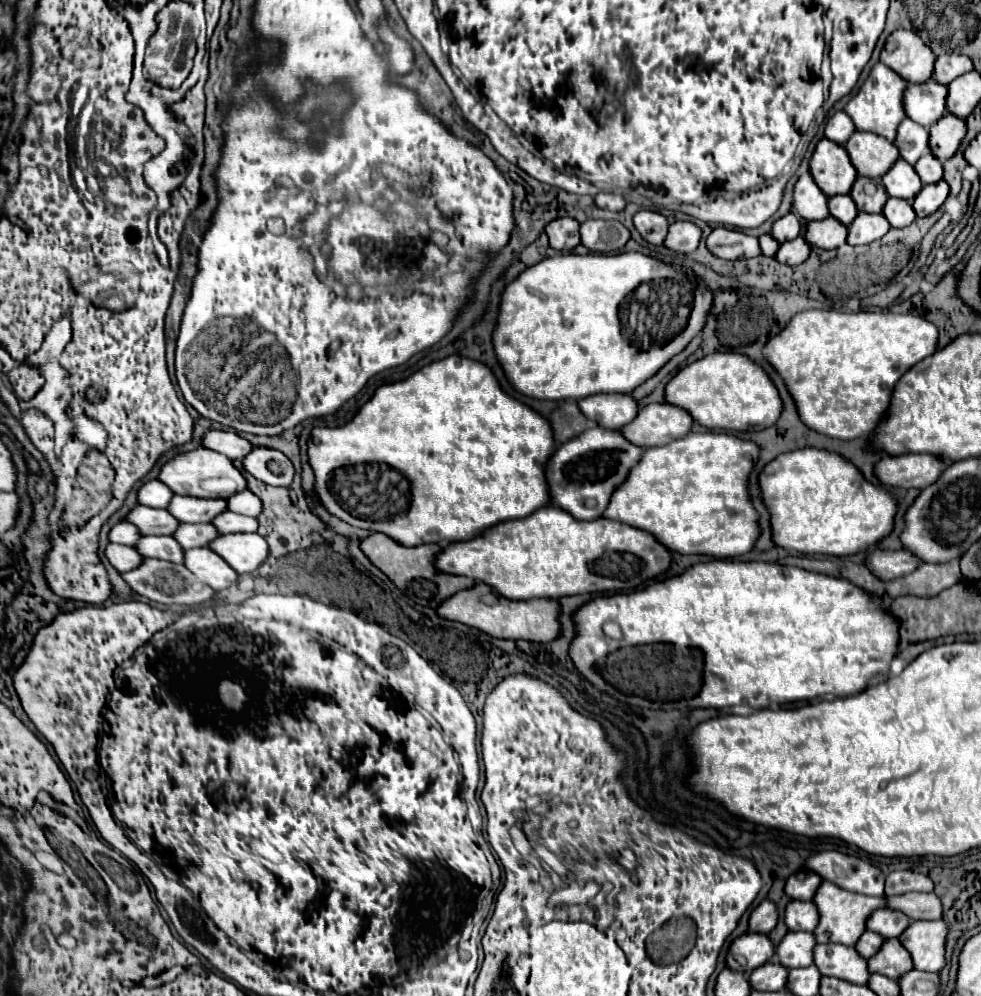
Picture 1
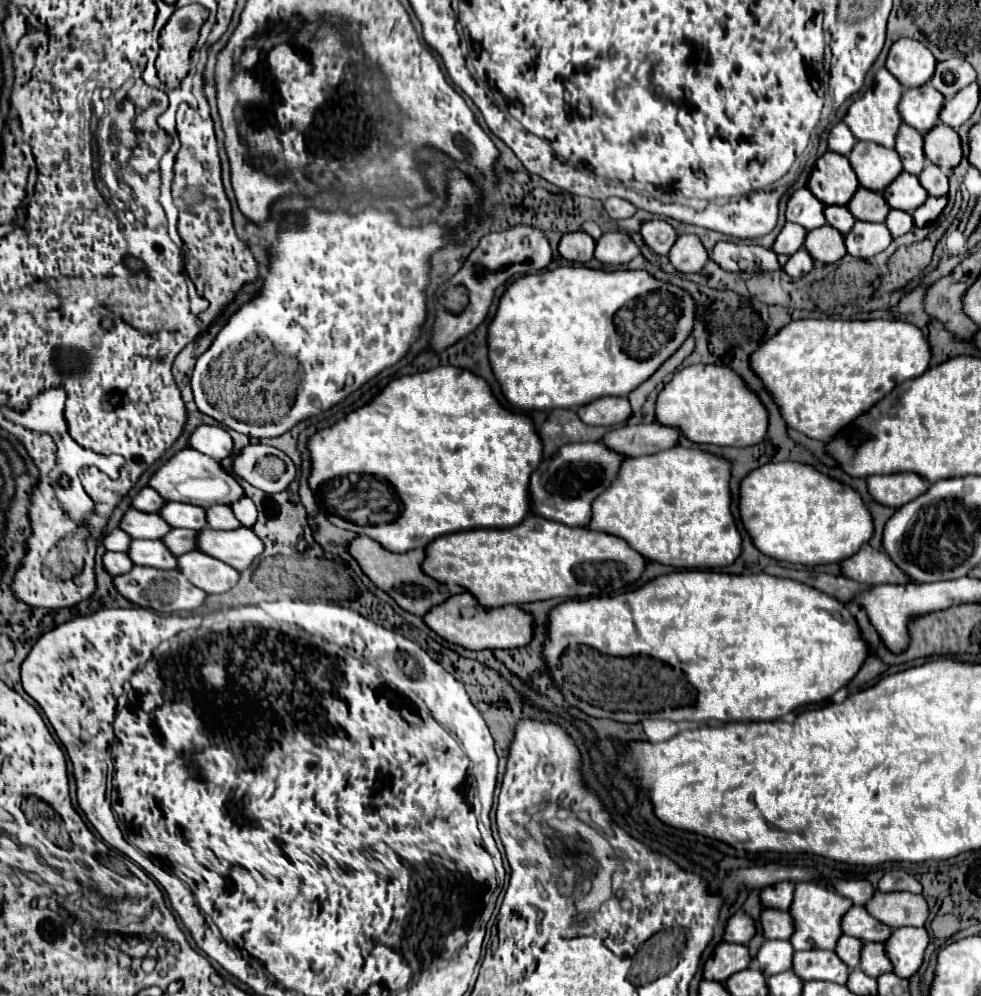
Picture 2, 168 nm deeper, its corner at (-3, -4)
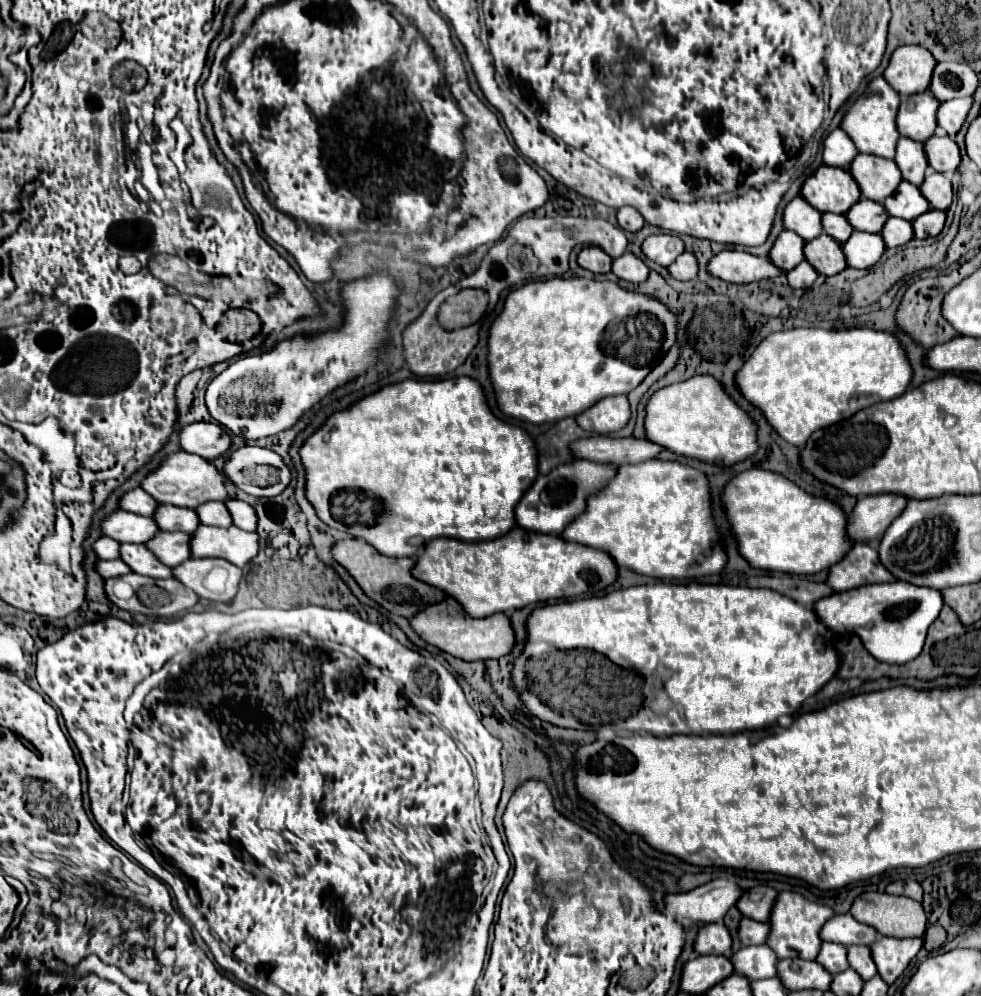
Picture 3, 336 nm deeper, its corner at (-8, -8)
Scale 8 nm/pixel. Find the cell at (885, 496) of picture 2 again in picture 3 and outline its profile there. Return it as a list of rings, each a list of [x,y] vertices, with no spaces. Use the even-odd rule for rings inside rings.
[[[878,493],[860,497],[850,515],[850,537],[858,541],[872,541],[880,537],[888,525],[904,511],[908,497],[896,493]]]

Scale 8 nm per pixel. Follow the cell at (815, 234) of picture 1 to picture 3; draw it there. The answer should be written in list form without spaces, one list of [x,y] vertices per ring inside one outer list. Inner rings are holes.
[[[826,233],[806,243],[804,255],[820,275],[836,275],[846,269],[846,255],[842,251],[842,245]]]

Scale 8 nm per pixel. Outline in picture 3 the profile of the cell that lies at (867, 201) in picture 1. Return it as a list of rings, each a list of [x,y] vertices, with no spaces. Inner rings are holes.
[[[860,199],[856,205],[850,207],[846,213],[846,219],[854,229],[866,229],[872,233],[880,233],[882,227],[888,221],[888,211],[884,205],[870,201],[870,199]]]

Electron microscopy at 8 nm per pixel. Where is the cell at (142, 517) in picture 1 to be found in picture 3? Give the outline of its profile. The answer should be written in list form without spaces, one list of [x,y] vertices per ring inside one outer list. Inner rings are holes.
[[[118,509],[104,519],[102,531],[104,535],[116,539],[120,544],[145,544],[160,531],[160,527],[152,517],[142,517],[142,515]]]

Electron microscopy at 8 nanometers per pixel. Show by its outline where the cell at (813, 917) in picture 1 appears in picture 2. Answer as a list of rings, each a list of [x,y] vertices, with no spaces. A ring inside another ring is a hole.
[[[763,909],[757,923],[765,939],[789,939],[793,935],[793,921],[787,911]]]

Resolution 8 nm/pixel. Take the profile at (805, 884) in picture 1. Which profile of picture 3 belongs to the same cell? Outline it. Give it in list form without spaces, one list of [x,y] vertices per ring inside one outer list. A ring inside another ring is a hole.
[[[768,885],[752,887],[740,897],[738,909],[742,911],[744,917],[756,919],[756,921],[768,921],[772,913],[772,905],[776,903],[776,897],[778,897],[778,891]]]

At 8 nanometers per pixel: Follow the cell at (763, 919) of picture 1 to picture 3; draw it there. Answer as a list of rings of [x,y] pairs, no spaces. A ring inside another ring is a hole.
[[[722,921],[710,923],[704,929],[700,929],[694,945],[694,949],[700,955],[726,955],[726,957],[730,953],[730,947],[732,947],[732,935]]]

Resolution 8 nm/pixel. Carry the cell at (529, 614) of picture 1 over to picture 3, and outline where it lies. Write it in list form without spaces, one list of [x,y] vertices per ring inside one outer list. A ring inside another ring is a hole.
[[[452,597],[436,603],[436,605],[428,605],[428,609],[422,609],[416,617],[410,619],[410,625],[422,639],[426,639],[428,643],[436,645],[438,649],[442,649],[454,657],[460,657],[464,661],[498,659],[498,657],[508,655],[512,651],[512,647],[516,645],[516,635],[514,635],[512,623],[504,613],[494,613],[484,619],[474,619]]]

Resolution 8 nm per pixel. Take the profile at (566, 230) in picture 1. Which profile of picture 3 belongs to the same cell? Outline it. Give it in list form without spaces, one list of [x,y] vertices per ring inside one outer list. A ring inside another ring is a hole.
[[[584,247],[578,253],[578,265],[592,271],[592,273],[608,273],[612,259],[600,247]]]

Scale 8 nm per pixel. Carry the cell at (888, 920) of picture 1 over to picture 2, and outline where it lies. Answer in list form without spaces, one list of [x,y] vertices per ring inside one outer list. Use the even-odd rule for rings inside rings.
[[[853,905],[843,915],[843,935],[859,937],[861,941],[879,941],[879,943],[883,943],[891,935],[891,929],[887,925],[879,923],[875,917],[871,917],[865,911],[865,907]]]

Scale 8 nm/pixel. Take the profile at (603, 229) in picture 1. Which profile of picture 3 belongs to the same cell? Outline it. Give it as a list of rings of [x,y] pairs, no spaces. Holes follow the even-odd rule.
[[[626,251],[612,261],[612,273],[618,275],[620,279],[624,279],[624,281],[640,283],[648,277],[648,267],[634,253]]]

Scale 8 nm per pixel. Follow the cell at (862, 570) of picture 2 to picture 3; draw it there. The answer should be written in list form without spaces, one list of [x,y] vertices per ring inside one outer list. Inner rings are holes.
[[[866,543],[854,545],[840,563],[830,567],[828,575],[828,585],[834,591],[850,591],[862,585],[888,581],[896,581],[896,577],[888,569],[884,569],[878,551]]]

